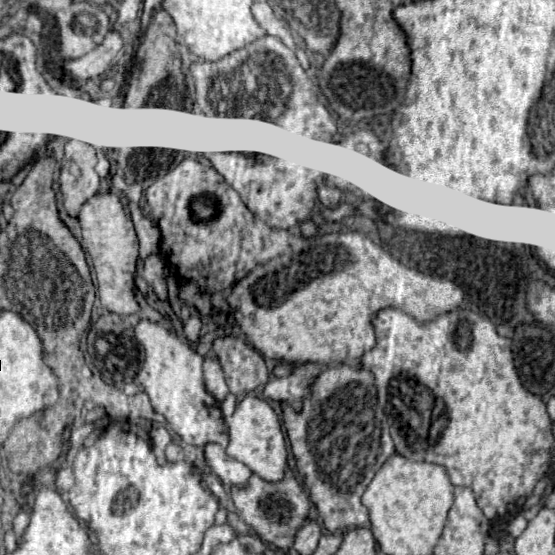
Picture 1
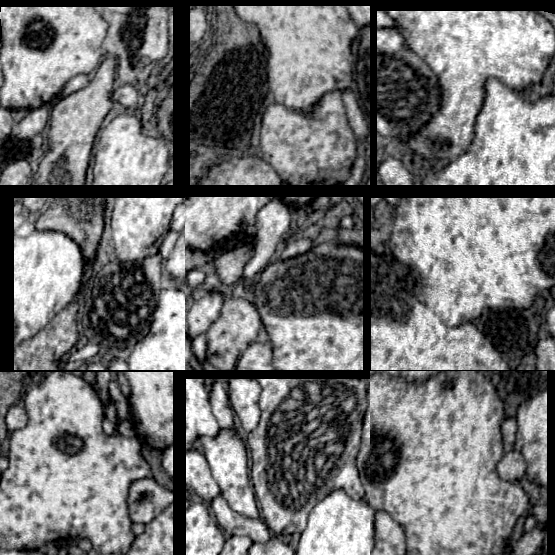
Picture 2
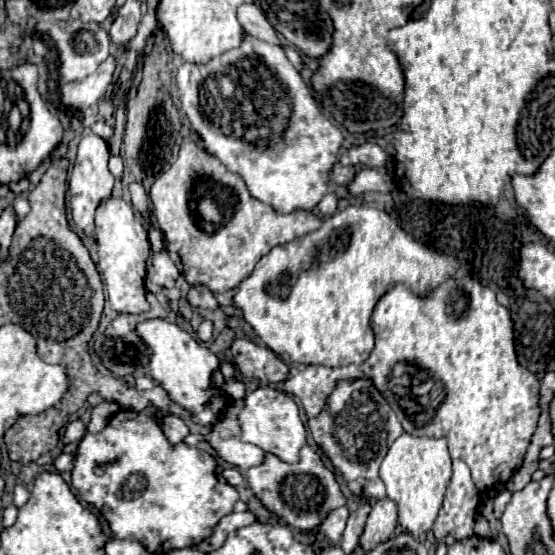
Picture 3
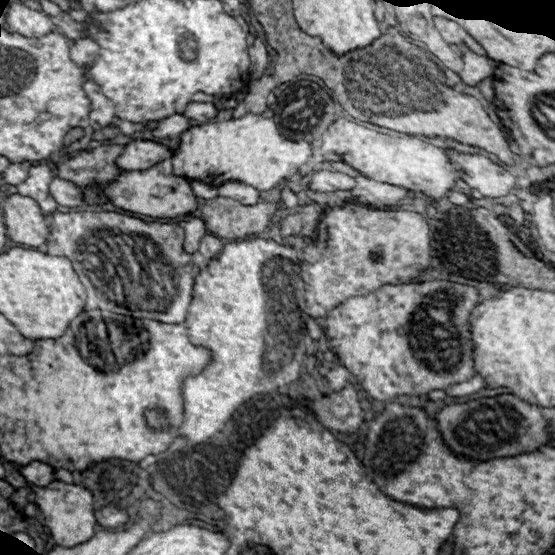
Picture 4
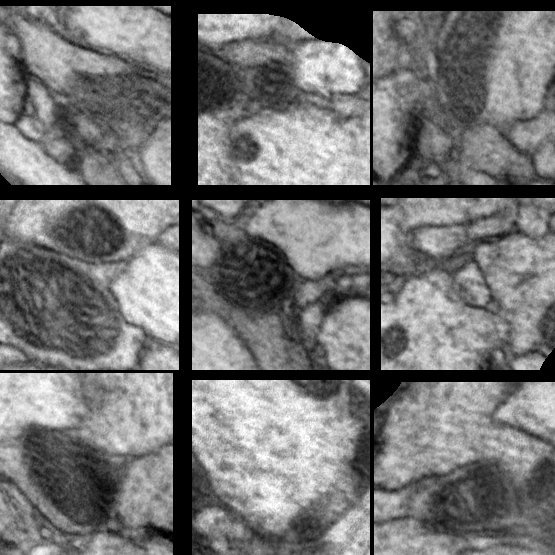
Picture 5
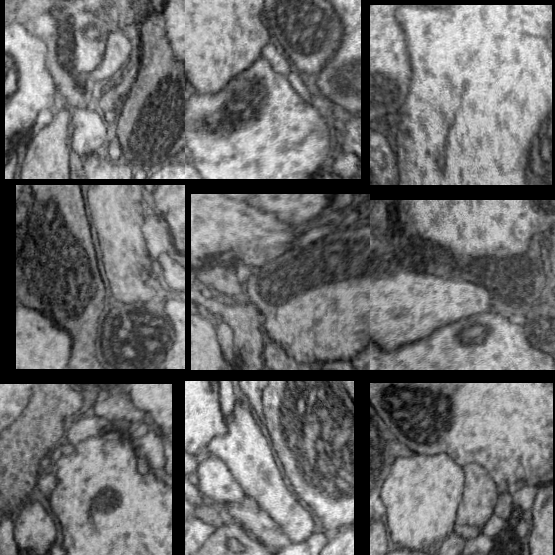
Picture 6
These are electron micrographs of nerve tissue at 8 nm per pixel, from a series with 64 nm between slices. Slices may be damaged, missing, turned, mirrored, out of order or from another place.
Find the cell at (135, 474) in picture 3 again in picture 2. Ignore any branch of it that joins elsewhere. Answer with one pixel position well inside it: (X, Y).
(66, 477)

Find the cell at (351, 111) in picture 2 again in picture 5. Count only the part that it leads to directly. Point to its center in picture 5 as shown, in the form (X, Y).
(481, 542)

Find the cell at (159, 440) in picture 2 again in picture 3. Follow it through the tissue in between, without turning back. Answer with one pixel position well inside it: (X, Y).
(183, 366)

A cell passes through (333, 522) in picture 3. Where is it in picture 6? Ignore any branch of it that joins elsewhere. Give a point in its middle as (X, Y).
(246, 450)

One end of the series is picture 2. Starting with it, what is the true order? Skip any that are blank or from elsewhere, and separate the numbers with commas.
2, 5, 6, 4, 1, 3

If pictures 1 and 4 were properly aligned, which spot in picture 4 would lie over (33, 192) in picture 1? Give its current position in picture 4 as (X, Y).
(474, 121)

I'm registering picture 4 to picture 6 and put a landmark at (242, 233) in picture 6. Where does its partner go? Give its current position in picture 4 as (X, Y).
(339, 276)

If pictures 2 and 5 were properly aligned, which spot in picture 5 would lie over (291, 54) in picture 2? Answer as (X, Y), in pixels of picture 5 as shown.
(37, 398)

